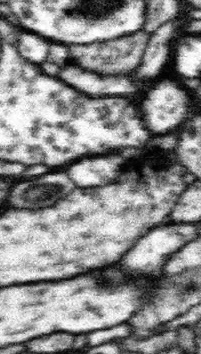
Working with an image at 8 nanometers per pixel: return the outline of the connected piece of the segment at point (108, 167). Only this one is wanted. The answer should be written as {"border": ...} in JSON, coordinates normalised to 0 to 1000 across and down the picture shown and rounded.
{"border":[[[592,432],[527,435],[542,446],[403,446],[363,463],[333,469],[343,503],[393,525],[393,531],[453,531],[453,525],[502,525],[542,520],[582,503],[592,475],[627,472],[612,444]]]}

